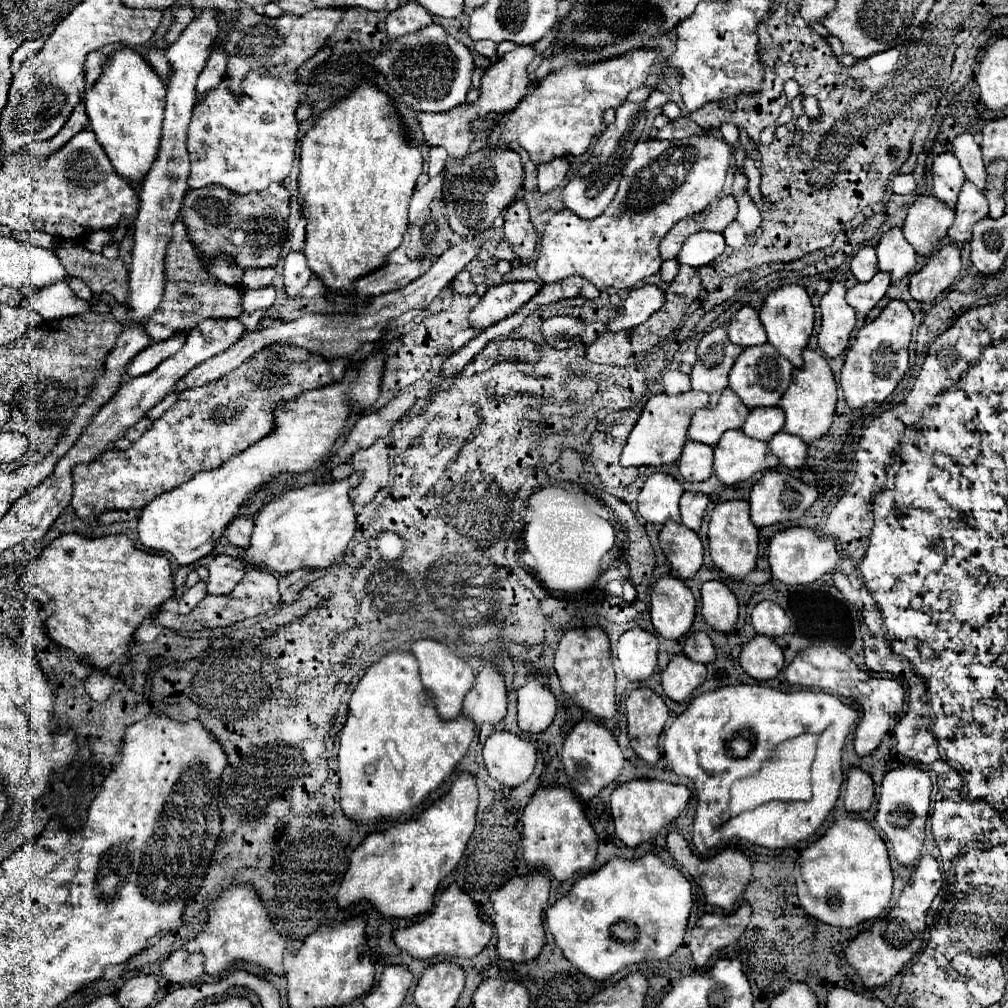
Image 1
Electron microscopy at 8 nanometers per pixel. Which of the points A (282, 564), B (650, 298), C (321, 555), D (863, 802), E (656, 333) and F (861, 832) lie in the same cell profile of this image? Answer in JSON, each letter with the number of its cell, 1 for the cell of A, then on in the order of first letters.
{"A":1,"B":2,"C":1,"D":3,"E":4,"F":5}

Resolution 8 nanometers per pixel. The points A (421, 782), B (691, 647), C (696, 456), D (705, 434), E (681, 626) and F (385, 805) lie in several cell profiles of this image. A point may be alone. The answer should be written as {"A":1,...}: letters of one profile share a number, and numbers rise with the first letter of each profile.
{"A":1,"B":2,"C":3,"D":4,"E":5,"F":1}

